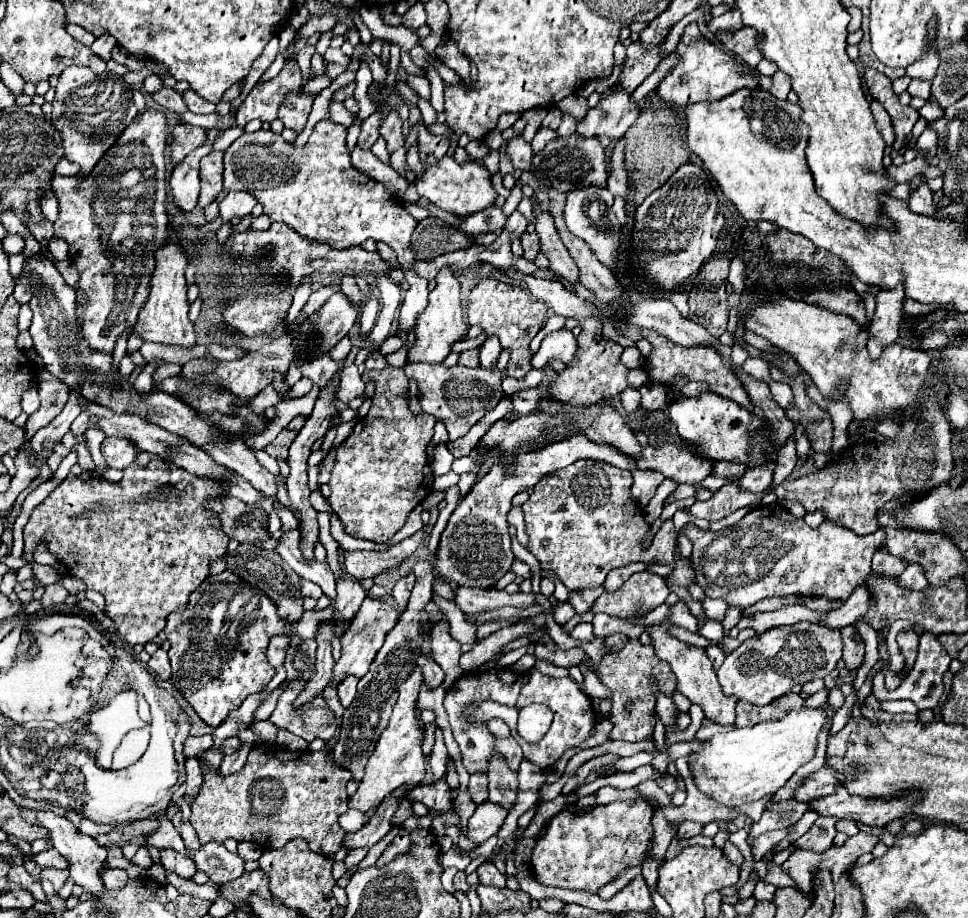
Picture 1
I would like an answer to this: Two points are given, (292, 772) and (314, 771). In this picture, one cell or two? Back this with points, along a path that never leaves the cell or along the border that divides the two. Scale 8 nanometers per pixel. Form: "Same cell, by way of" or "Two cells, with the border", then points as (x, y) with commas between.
Same cell, by way of (303, 773)

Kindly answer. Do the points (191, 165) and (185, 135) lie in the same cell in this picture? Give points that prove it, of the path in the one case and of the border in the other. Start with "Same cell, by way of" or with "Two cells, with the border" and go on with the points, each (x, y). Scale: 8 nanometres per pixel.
Two cells, with the border (174, 167), (182, 163), (183, 159), (190, 152), (206, 143), (207, 131)

